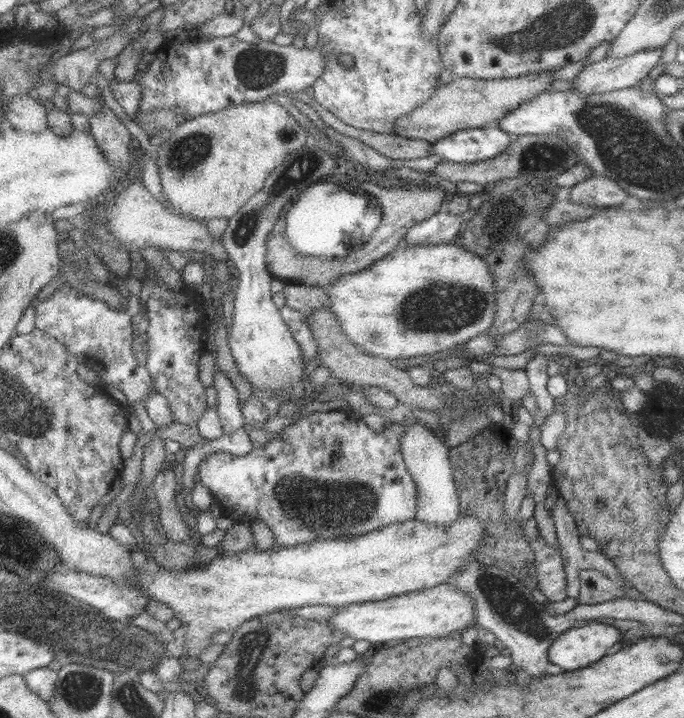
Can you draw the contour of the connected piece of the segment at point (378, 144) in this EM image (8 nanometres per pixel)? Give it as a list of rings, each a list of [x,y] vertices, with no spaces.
[[[318,101],[314,102],[314,104],[316,104],[316,110],[322,114],[321,118],[330,127],[344,135],[357,138],[384,156],[395,160],[396,164],[416,158],[426,158],[433,153],[433,144],[427,140],[406,138],[393,133],[374,132],[373,130],[356,128],[346,124],[344,120],[340,120],[336,114],[330,112],[328,108],[322,106]]]

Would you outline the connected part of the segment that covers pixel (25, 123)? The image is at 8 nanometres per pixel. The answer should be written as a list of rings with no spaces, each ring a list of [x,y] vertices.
[[[31,94],[13,98],[9,106],[7,122],[26,132],[42,132],[51,128],[48,108]]]

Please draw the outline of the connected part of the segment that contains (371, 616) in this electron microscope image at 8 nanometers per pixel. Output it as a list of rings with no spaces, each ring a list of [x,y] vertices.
[[[450,583],[378,602],[352,604],[338,609],[331,620],[324,618],[321,620],[346,631],[357,641],[369,640],[373,643],[428,637],[442,638],[477,626],[478,620],[477,600],[470,593],[464,592],[460,587],[453,587]]]

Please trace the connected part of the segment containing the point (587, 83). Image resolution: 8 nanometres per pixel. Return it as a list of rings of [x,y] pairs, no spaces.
[[[651,48],[622,58],[606,57],[589,63],[573,78],[571,90],[588,96],[637,86],[657,66],[661,54],[662,48]]]

